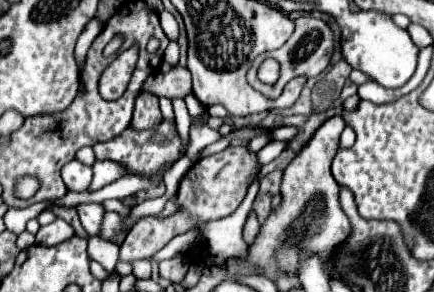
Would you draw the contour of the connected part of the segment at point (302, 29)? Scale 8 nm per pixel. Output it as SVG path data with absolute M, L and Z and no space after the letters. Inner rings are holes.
M297 17L295 19L295 31L293 35L287 39L287 43L281 47L281 49L275 49L275 51L269 51L269 53L261 53L259 57L255 57L249 73L247 73L247 81L253 89L257 89L259 93L263 93L265 97L269 99L277 99L281 95L281 89L285 87L287 81L291 81L293 77L299 77L299 75L305 75L305 77L315 77L319 73L323 73L331 61L331 55L333 55L333 31L329 29L329 25L321 19L315 19L315 17ZM267 57L273 57L275 61L279 61L281 65L281 77L277 79L277 83L273 85L267 85L267 83L261 83L257 79L257 69L259 65L267 59Z

